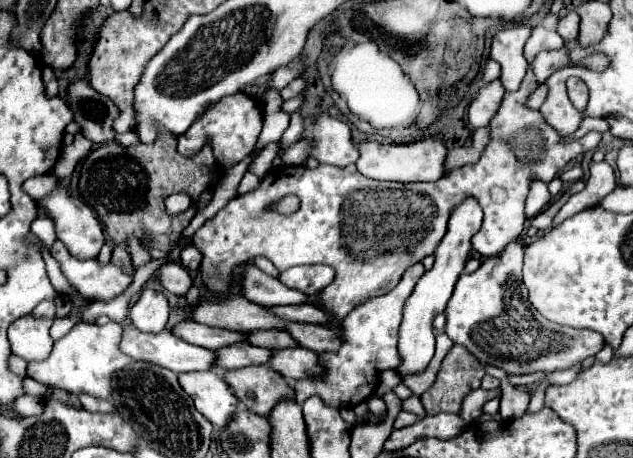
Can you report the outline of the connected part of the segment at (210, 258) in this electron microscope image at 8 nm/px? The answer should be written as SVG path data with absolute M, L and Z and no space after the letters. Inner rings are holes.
M527 73L515 93L505 93L505 101L489 123L491 143L481 159L453 169L447 177L433 183L373 181L363 177L355 165L319 165L315 169L281 165L271 169L255 191L231 199L227 207L205 221L193 235L193 245L203 255L201 271L205 285L213 293L227 293L239 279L241 265L257 255L267 257L279 271L285 271L289 265L325 263L335 269L335 279L319 293L321 307L331 317L343 319L371 297L389 293L407 267L431 255L447 231L453 205L469 195L479 197L485 213L483 227L473 237L473 249L483 257L499 255L525 229L523 205L531 177L549 183L571 159L595 149L601 141L599 133L587 133L577 141L561 143L559 133L543 123L537 111L525 107L527 95L537 85L533 73ZM515 141L523 141L523 145ZM529 141L543 141L543 151L539 147L535 155L535 145ZM285 195L297 195L301 199L295 213L281 215L271 209ZM299 257L305 263L299 263Z

